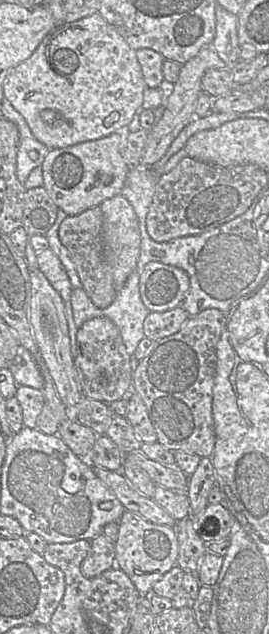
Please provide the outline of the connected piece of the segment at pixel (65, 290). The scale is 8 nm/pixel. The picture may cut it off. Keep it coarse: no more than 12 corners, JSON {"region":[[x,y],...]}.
{"region":[[51,249],[36,253],[37,268],[64,302],[71,348],[77,349],[78,327],[71,305],[73,286]]}

